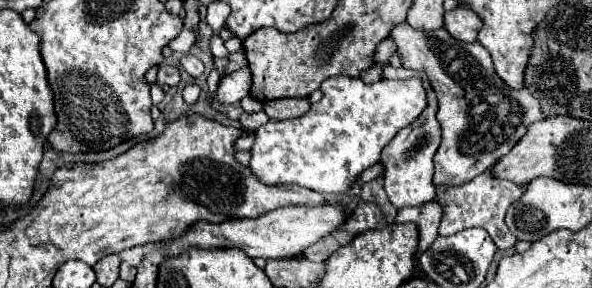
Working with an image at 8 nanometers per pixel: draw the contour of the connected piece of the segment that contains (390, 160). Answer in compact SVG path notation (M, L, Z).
M422 79L422 83L426 89L426 97L428 97L426 109L418 115L418 119L414 119L408 127L404 127L396 135L396 141L390 141L390 145L386 145L386 149L382 151L382 163L386 167L386 175L392 175L392 177L396 175L396 183L384 183L384 189L390 201L396 205L396 209L424 205L426 201L432 201L436 197L436 187L432 183L432 177L434 177L432 157L440 145L442 129L436 119L436 111L438 111L436 93L432 85L428 83L428 79Z

